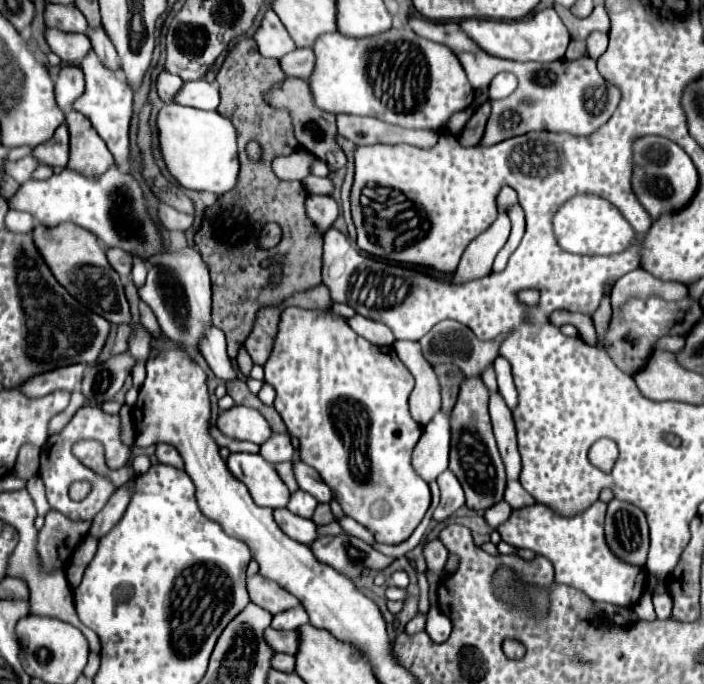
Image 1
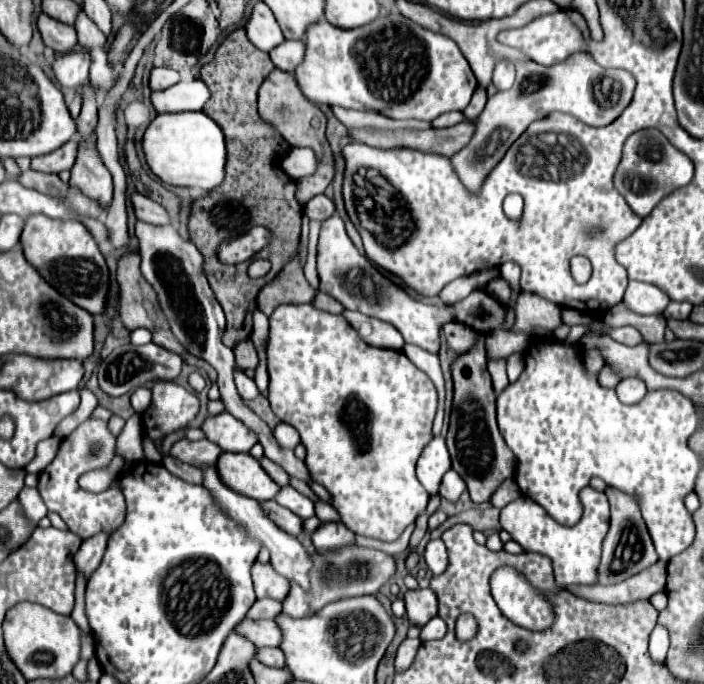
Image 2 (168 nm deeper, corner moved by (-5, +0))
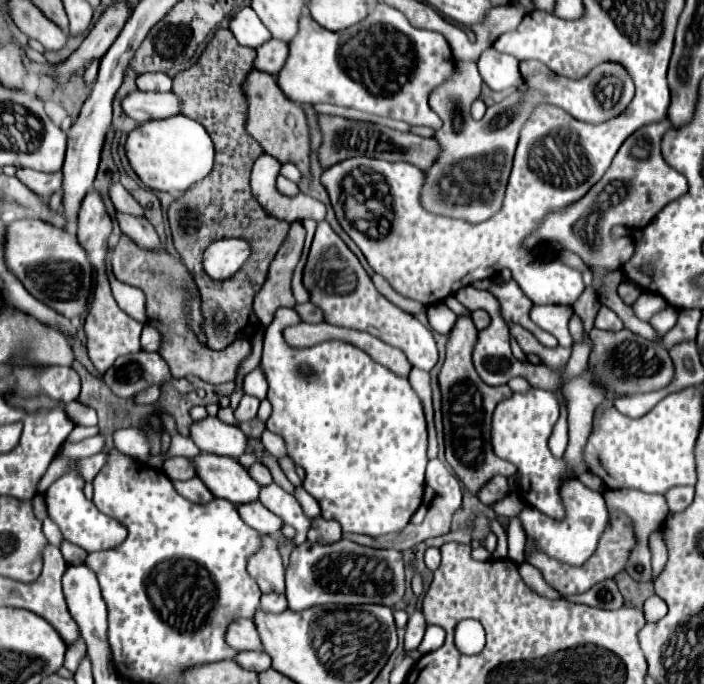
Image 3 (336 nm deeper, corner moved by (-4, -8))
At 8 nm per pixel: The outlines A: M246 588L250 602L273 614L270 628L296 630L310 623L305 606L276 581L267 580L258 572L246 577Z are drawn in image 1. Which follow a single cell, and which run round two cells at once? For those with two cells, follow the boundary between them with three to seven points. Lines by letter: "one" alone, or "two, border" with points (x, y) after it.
A: two, border (300, 604), (276, 612), (273, 615)

